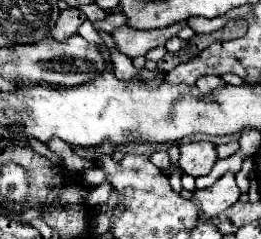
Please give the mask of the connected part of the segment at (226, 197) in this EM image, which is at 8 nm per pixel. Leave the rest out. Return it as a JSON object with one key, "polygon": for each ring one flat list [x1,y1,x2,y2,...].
{"polygon":[[226,173,222,175,212,187,208,189,196,189,194,191,194,199,200,205,200,211,206,217,216,217,220,213,224,213,230,205,234,205,240,197,240,189,236,185,234,173]]}

